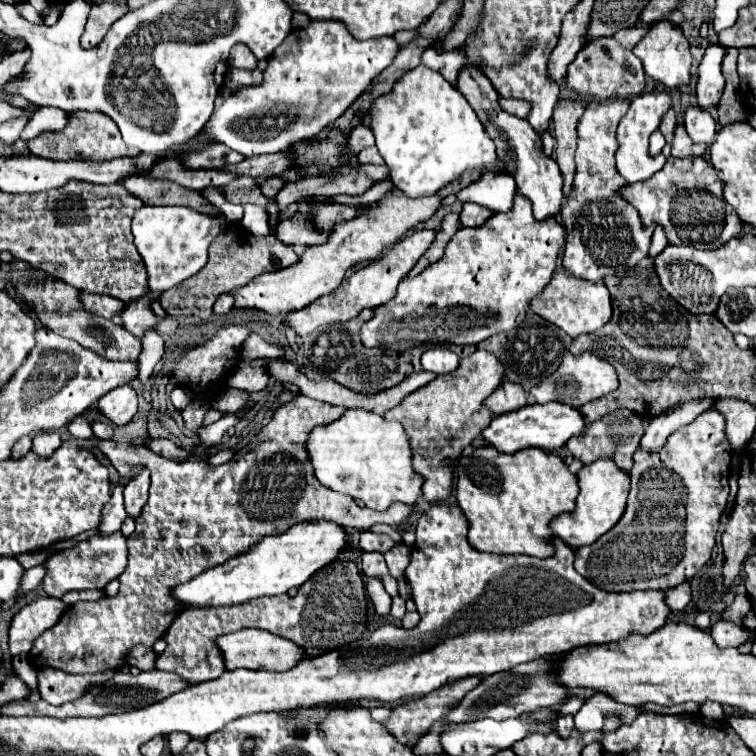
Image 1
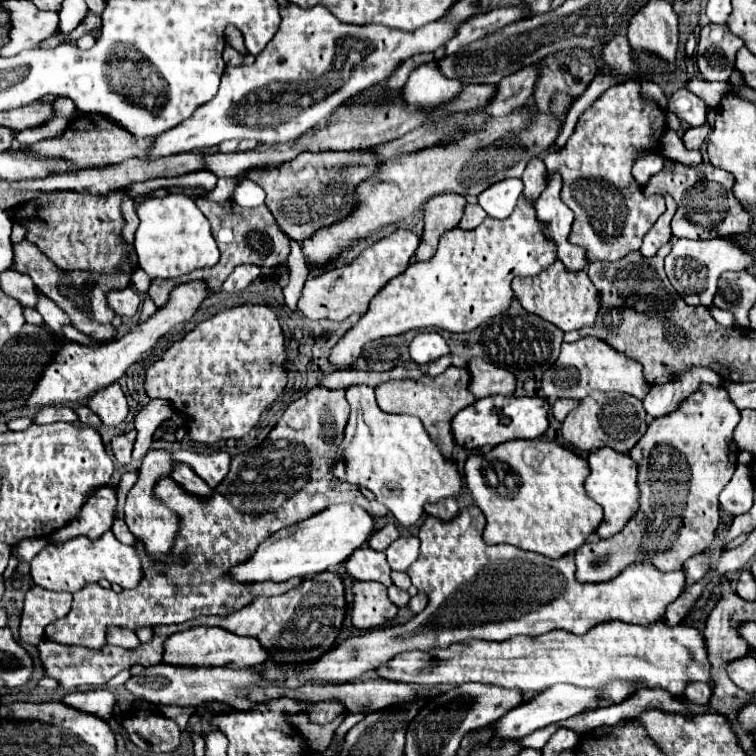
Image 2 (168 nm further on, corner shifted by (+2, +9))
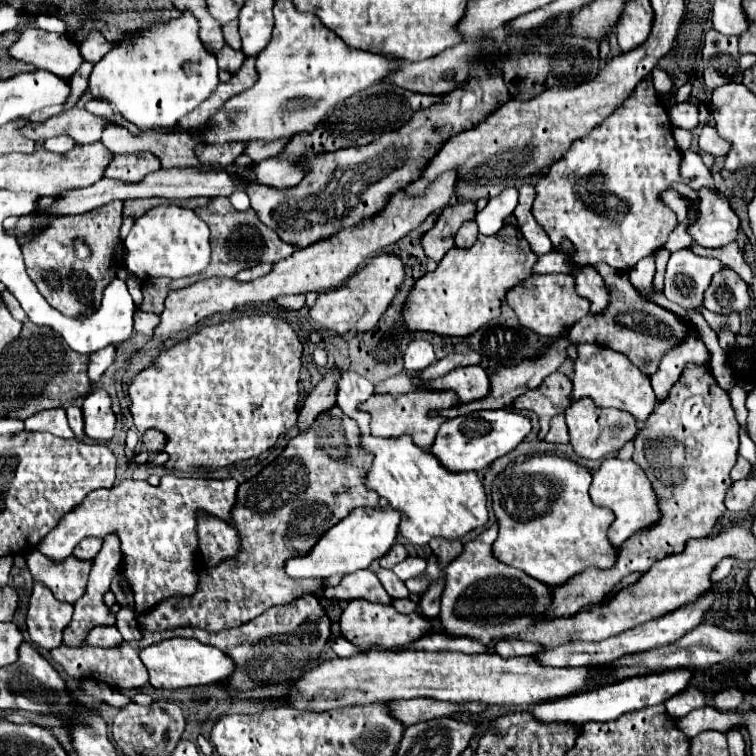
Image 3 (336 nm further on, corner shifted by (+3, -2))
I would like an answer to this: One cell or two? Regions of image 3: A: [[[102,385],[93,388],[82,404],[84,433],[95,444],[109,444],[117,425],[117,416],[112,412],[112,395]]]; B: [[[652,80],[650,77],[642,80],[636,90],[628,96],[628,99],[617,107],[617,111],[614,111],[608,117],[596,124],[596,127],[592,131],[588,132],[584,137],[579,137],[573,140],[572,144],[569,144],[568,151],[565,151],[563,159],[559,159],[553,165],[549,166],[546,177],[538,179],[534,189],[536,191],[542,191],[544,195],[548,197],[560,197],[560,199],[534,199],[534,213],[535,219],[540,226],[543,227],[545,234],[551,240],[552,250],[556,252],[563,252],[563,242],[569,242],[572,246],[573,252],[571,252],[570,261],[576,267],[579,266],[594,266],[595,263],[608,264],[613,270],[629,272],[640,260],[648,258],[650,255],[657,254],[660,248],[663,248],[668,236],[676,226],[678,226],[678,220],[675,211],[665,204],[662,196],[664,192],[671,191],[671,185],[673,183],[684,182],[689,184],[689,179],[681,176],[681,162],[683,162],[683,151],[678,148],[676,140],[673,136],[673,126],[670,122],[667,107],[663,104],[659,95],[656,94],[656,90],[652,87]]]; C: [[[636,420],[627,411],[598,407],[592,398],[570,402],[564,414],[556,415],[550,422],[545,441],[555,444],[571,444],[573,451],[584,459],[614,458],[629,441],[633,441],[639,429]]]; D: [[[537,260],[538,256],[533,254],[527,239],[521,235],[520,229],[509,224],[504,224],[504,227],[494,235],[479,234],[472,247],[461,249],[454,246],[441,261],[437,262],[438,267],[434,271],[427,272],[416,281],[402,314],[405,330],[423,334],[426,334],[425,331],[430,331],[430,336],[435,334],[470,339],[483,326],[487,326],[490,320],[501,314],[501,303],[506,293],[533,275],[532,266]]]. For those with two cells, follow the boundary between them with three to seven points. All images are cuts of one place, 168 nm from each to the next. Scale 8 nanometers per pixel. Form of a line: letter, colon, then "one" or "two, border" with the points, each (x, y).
A: one
B: one
C: two, border (564, 414), (567, 429), (569, 443)
D: one

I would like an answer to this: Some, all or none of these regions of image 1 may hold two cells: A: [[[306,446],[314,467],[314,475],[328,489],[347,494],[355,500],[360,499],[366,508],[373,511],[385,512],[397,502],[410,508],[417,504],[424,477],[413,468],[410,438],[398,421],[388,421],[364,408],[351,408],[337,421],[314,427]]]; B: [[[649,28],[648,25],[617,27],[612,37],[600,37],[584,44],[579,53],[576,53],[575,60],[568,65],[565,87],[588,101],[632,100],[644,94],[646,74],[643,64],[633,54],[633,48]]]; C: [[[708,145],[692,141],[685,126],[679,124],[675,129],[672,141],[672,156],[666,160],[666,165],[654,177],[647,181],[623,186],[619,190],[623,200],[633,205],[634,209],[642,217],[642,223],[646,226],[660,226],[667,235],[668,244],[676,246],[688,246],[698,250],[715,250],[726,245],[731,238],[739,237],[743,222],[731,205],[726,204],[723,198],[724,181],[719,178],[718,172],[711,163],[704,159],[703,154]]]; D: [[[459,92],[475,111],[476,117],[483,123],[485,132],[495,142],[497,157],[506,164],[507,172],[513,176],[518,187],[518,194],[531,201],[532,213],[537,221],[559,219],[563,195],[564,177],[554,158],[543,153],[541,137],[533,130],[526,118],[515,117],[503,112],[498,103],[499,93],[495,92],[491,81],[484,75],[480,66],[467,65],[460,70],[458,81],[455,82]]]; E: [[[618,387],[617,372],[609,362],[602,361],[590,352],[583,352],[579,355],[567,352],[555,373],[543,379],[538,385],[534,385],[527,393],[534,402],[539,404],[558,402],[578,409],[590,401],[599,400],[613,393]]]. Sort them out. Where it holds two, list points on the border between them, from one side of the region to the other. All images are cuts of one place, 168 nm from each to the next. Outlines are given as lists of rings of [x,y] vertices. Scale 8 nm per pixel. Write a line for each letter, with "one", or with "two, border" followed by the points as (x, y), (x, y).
A: one
B: one
C: two, border (672, 156), (687, 156), (702, 156)
D: one
E: one

